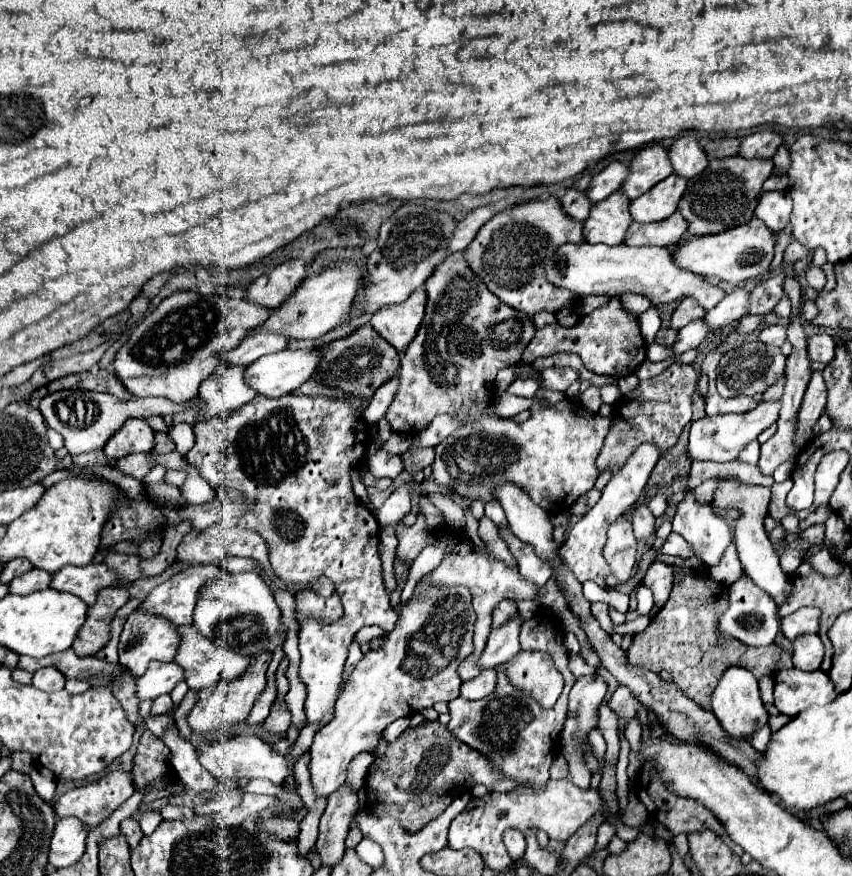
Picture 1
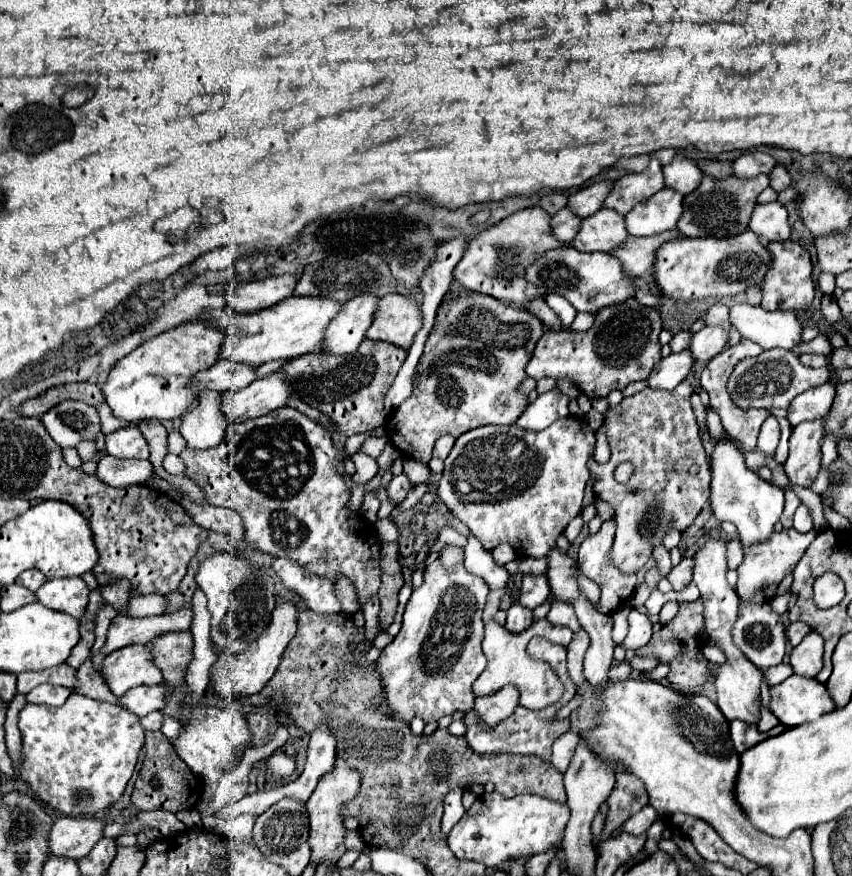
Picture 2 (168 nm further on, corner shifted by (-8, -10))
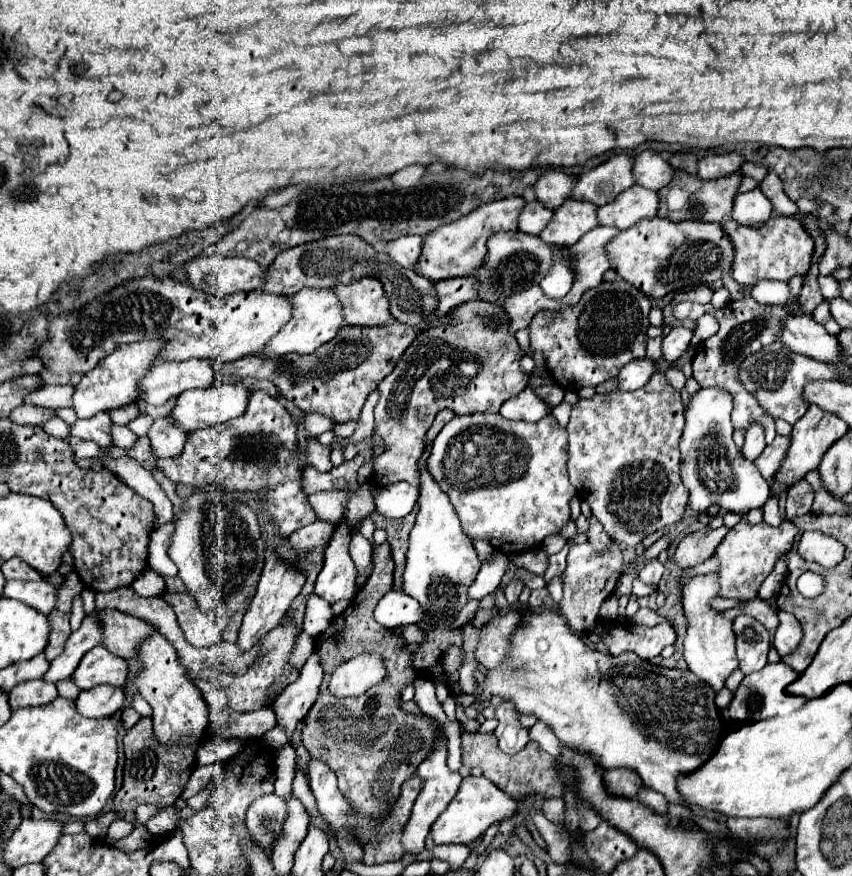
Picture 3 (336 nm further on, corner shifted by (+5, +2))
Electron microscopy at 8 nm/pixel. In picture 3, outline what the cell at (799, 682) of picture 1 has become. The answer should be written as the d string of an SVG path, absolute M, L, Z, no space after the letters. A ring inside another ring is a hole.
M782 661L772 665L764 665L760 671L754 671L752 675L746 675L740 683L740 687L734 691L734 697L730 701L730 705L726 709L722 709L722 719L726 723L752 723L752 721L762 721L762 719L770 719L770 717L778 717L778 715L788 715L796 709L800 709L806 699L804 697L796 697L796 695L786 695L786 687L796 681L798 675L796 671L792 671L788 665L784 665Z

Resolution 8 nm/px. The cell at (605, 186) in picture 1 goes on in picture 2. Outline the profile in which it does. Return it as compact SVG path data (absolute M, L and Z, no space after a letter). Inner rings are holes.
M599 181L593 183L569 197L569 209L579 217L589 217L603 207L609 191L613 189L613 181Z

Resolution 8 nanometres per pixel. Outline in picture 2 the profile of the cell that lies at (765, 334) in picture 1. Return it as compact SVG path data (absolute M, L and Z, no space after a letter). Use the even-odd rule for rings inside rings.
M817 335L813 341L803 341L801 347L797 347L797 351L791 351L793 355L803 355L803 353L821 353L821 355L831 355L831 345L829 339L823 335Z

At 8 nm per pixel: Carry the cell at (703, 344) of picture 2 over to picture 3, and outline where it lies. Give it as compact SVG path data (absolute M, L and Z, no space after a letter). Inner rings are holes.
M676 327L672 329L664 339L662 339L662 359L668 363L674 363L676 359L680 359L686 351L686 347L690 345L694 331L684 329L684 327Z

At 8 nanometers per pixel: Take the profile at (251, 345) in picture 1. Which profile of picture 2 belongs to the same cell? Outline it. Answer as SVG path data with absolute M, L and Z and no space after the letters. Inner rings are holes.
M219 359L211 369L201 371L197 379L193 379L193 387L197 391L213 389L213 391L239 391L247 387L255 377L257 367L249 367L243 363L233 363L229 359Z

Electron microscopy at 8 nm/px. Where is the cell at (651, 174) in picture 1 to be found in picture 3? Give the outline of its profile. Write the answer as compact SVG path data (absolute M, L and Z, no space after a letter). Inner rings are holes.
M620 153L606 163L582 173L574 183L570 197L590 201L594 205L604 205L632 185L632 161L626 153Z

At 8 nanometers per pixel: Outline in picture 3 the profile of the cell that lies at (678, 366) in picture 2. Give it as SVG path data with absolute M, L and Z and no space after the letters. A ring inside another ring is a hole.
M638 359L638 361L632 361L628 363L624 369L620 369L618 373L618 389L622 391L634 391L634 389L640 389L644 387L644 383L656 373L656 363L650 361L650 359Z

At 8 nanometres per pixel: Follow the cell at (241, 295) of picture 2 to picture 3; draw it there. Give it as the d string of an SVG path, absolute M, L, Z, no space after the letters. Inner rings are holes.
M204 255L204 257L196 257L190 263L186 263L184 271L188 275L188 281L196 289L208 291L208 293L218 295L218 297L224 297L224 295L230 295L230 293L238 293L238 291L256 291L264 283L264 267L254 263L252 259L246 259L246 257Z

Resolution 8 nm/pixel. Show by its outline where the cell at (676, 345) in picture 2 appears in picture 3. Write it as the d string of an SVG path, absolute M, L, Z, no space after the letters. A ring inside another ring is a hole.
M656 337L656 339L648 339L646 343L646 357L648 359L654 359L654 361L660 361L660 349L662 347L662 337Z

